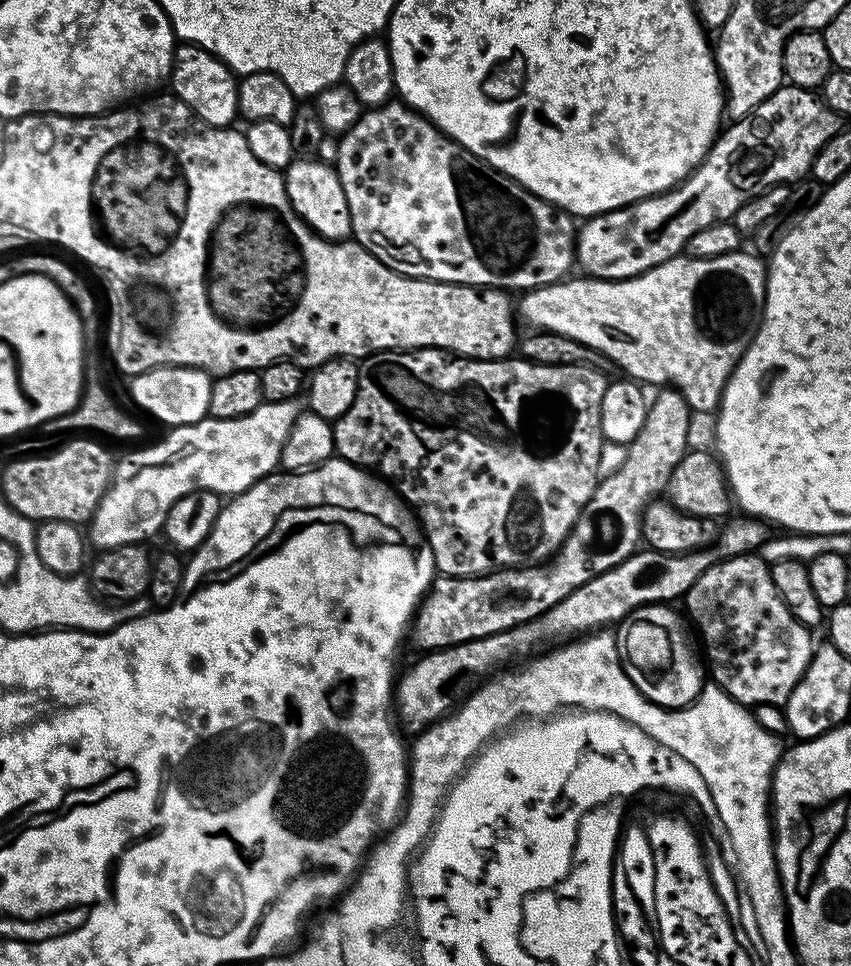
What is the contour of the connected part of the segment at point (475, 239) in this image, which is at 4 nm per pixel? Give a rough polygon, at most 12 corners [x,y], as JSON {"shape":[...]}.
{"shape":[[484,163],[466,180],[447,283],[555,284],[569,213]]}

